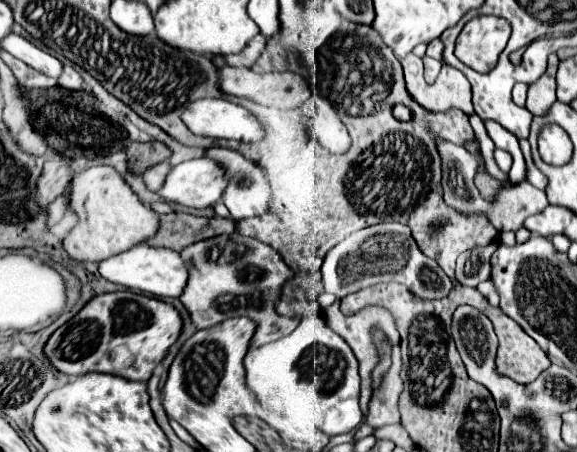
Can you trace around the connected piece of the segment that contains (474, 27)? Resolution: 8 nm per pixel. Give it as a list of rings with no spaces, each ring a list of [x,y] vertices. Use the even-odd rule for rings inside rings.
[[[478,17],[464,25],[456,41],[456,57],[480,71],[490,71],[510,37],[510,23],[500,17]]]

